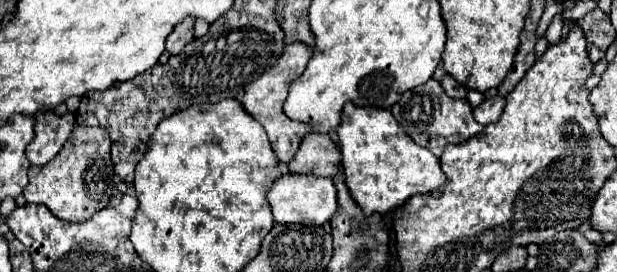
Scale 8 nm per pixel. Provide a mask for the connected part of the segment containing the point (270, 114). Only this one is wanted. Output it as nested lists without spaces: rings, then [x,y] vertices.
[[[300,43],[286,45],[282,57],[278,59],[278,63],[276,63],[272,69],[264,71],[256,81],[252,81],[252,85],[248,85],[248,89],[246,89],[246,93],[244,93],[244,99],[242,99],[244,109],[246,109],[252,117],[256,117],[256,121],[260,121],[262,127],[266,129],[268,139],[270,139],[270,143],[272,143],[272,149],[274,149],[274,153],[276,153],[276,157],[278,157],[280,163],[290,161],[290,159],[294,157],[294,153],[298,151],[302,137],[304,137],[306,133],[310,133],[310,131],[316,131],[316,129],[312,129],[310,125],[304,125],[302,121],[292,121],[292,119],[284,113],[284,109],[282,109],[282,107],[284,107],[284,101],[286,101],[286,95],[288,95],[290,83],[306,69],[306,61],[308,61],[310,57],[312,57],[312,47],[300,45]]]

